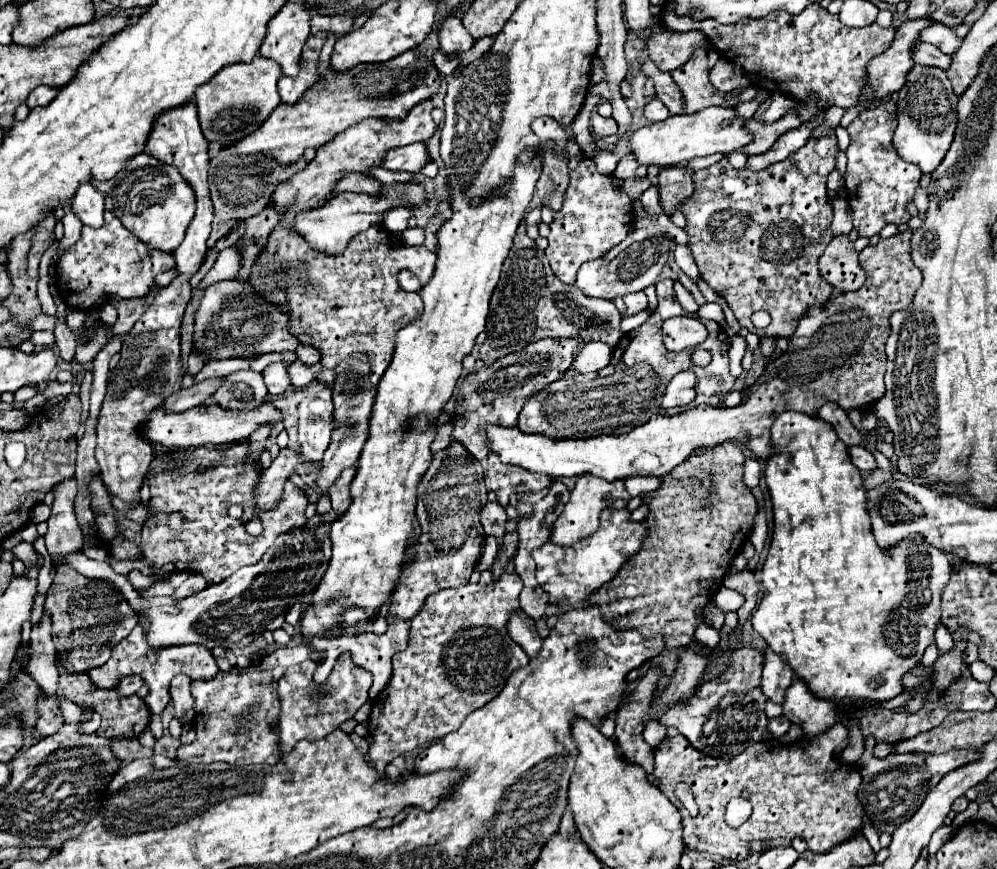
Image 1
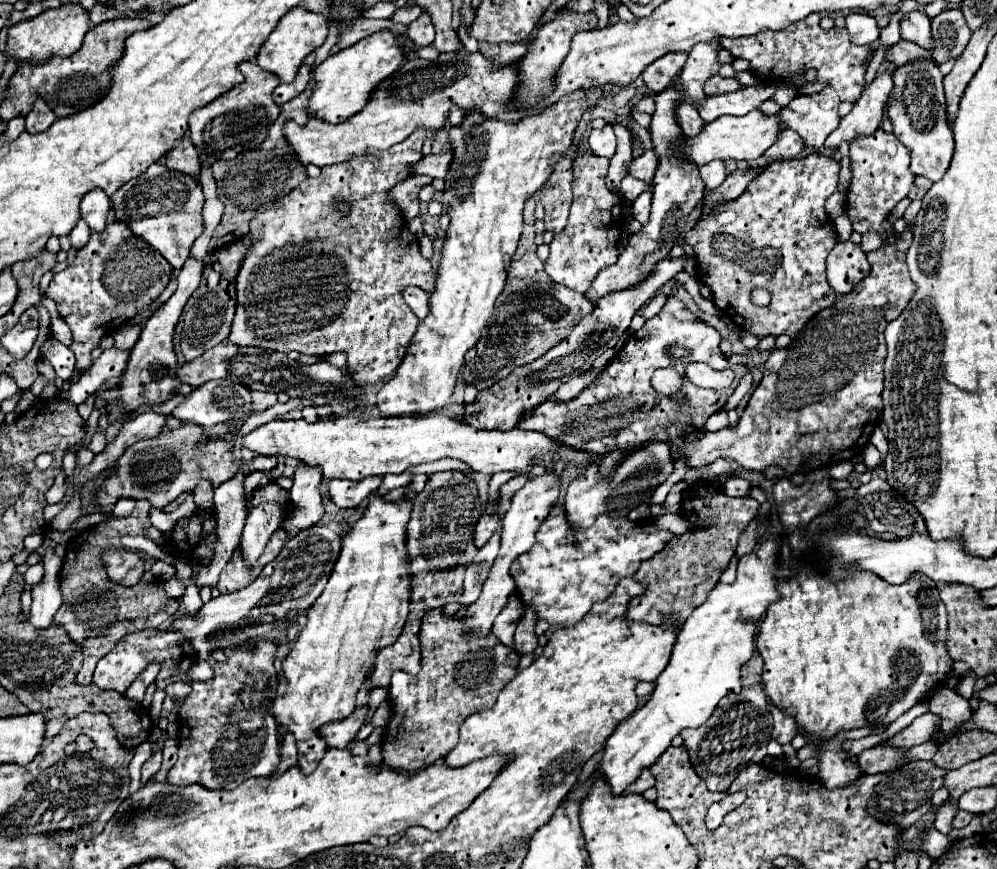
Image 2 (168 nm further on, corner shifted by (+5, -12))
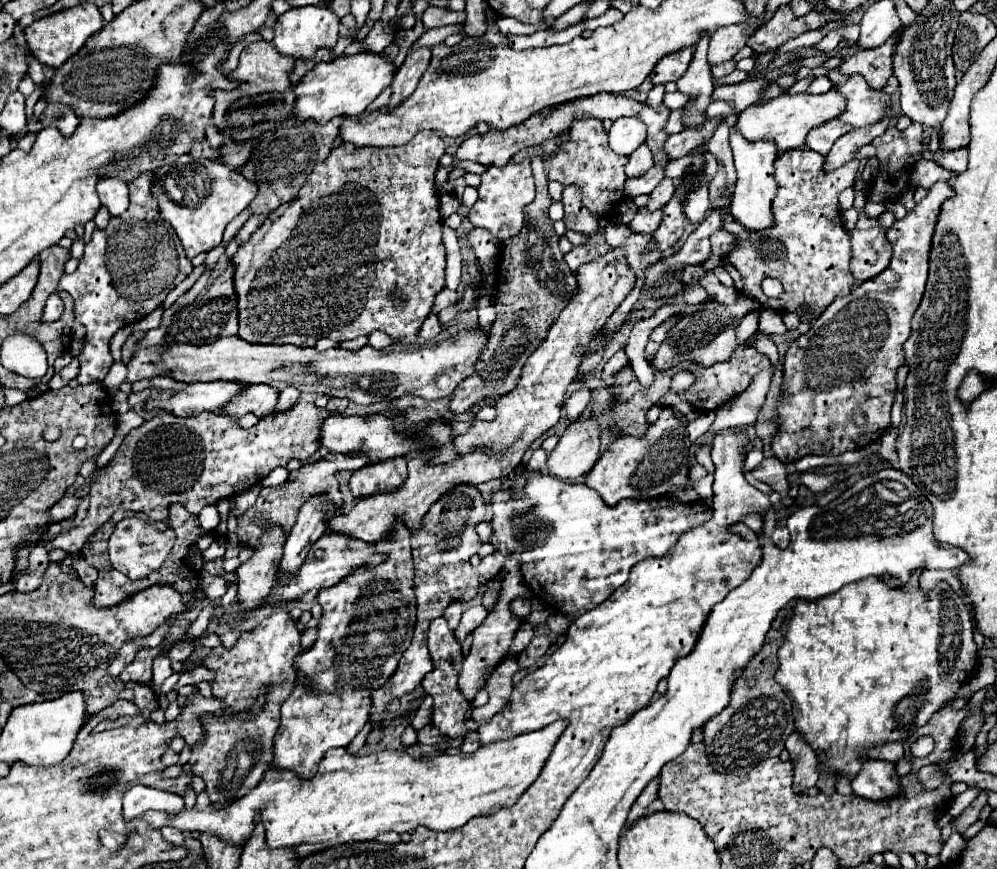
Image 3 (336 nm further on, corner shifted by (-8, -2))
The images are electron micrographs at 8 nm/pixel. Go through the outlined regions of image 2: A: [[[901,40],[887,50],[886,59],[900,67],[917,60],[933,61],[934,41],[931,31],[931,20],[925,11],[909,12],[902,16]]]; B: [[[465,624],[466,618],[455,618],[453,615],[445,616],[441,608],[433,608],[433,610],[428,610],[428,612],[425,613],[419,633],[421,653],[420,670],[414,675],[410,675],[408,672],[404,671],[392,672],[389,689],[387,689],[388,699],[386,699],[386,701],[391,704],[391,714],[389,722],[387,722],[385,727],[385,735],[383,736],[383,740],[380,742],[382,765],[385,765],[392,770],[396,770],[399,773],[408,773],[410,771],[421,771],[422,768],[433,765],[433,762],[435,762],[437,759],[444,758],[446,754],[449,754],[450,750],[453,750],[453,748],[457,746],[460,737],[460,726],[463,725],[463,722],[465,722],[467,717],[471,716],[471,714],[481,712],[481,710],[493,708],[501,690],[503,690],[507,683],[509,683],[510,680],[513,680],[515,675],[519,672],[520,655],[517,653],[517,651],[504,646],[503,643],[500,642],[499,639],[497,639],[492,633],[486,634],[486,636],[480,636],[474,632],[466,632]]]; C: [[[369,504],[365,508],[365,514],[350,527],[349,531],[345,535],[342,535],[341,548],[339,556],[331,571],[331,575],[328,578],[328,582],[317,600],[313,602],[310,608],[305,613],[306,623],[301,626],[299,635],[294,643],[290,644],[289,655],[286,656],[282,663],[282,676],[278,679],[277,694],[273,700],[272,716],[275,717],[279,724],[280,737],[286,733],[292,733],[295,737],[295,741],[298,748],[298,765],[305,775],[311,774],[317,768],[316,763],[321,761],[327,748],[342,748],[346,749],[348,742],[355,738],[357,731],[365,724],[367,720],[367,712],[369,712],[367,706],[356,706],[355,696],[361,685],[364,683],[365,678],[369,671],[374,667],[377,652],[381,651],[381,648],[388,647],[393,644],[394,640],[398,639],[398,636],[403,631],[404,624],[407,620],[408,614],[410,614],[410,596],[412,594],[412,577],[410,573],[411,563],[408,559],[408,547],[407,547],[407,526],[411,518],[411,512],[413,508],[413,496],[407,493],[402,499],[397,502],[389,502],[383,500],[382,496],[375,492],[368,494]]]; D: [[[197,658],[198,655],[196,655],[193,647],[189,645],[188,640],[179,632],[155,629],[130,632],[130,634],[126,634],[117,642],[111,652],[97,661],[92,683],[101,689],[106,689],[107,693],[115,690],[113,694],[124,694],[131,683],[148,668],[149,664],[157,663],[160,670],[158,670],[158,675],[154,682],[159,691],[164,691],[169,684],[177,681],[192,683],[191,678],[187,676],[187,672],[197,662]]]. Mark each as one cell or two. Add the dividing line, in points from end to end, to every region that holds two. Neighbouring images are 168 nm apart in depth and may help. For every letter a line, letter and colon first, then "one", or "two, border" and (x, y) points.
A: two, border (901, 39), (912, 41), (931, 51)
B: one
C: two, border (356, 706), (349, 715), (339, 720), (326, 722), (317, 731), (317, 734), (327, 747)
D: one

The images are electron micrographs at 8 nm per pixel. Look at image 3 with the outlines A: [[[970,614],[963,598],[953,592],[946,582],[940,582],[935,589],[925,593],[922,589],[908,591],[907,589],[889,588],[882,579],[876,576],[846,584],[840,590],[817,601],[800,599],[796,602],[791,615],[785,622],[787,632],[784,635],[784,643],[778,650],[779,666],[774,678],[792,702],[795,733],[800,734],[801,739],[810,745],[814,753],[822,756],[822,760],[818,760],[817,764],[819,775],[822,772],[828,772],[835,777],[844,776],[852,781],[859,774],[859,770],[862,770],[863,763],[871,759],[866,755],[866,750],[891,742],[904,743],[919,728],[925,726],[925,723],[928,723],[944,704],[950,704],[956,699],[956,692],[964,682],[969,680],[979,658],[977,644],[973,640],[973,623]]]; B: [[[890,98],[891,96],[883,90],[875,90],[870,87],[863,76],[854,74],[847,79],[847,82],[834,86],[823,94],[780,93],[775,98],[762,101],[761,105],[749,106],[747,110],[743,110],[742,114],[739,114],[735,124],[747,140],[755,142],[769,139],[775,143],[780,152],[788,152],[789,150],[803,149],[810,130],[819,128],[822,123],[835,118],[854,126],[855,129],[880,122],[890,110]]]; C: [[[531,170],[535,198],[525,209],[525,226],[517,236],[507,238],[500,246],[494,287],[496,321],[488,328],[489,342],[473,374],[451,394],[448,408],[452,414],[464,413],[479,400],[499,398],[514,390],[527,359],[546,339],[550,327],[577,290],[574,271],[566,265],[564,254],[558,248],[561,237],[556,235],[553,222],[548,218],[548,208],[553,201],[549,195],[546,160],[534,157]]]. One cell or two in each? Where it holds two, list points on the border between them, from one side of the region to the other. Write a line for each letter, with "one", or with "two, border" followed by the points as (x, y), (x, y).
A: one
B: two, border (836, 86), (846, 102), (846, 107), (839, 117)
C: one

